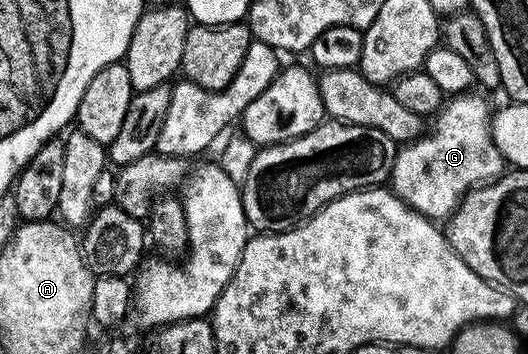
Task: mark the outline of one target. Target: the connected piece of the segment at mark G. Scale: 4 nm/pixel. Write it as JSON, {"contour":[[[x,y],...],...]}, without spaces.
{"contour":[[[480,91],[457,93],[451,99],[445,100],[440,112],[435,114],[431,122],[432,130],[429,128],[416,140],[407,142],[396,154],[390,178],[392,192],[398,194],[411,209],[437,223],[451,217],[469,191],[479,189],[489,181],[495,181],[506,169],[505,159],[492,138],[493,106],[488,106],[483,92],[476,92]]]}

